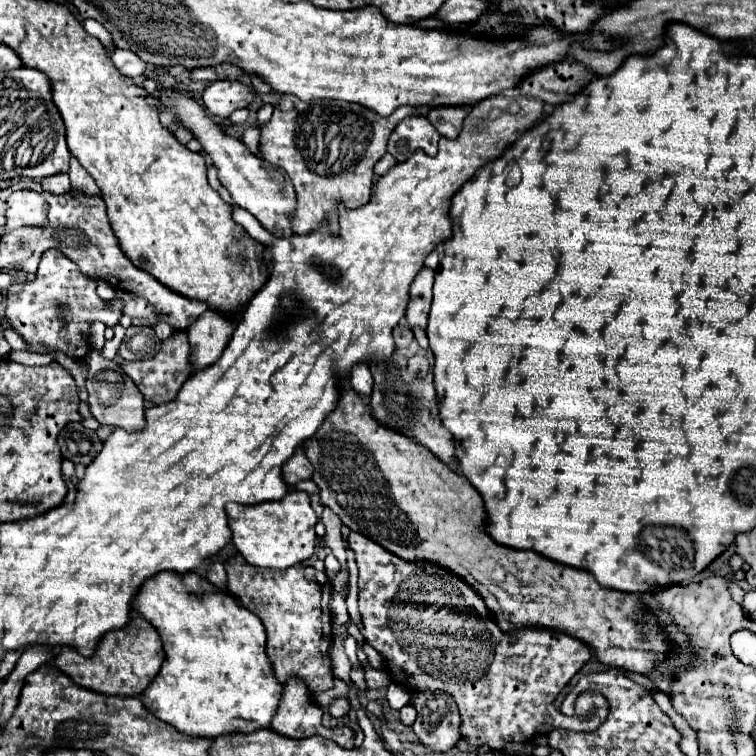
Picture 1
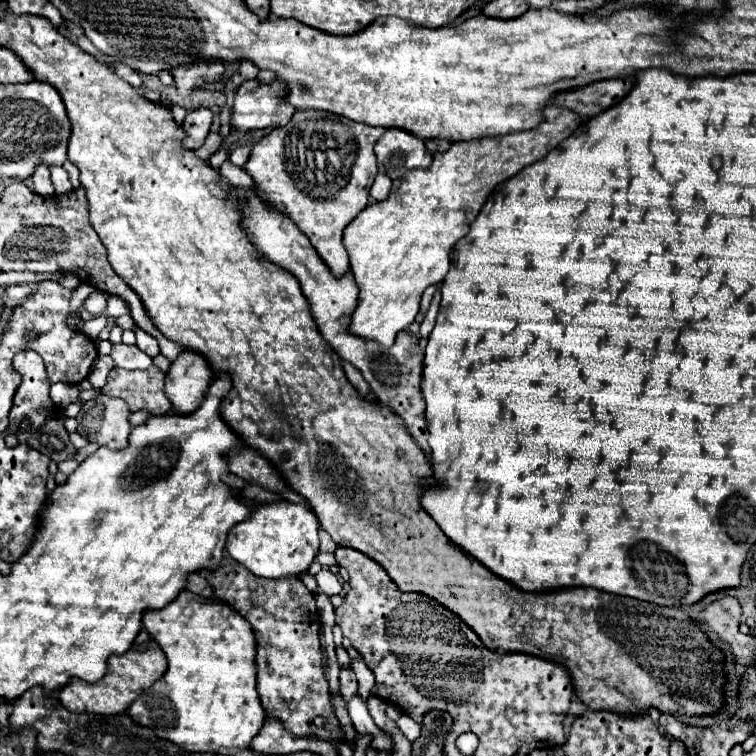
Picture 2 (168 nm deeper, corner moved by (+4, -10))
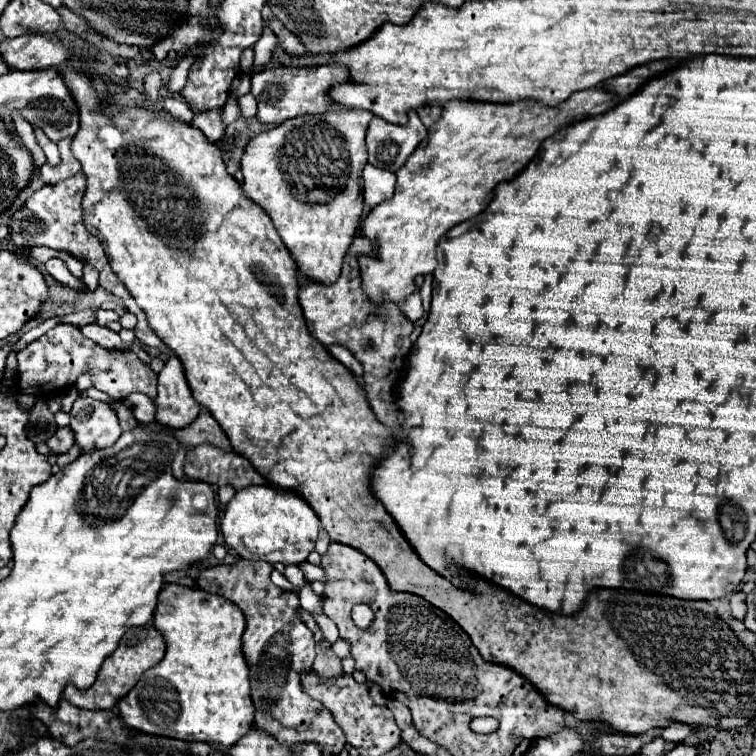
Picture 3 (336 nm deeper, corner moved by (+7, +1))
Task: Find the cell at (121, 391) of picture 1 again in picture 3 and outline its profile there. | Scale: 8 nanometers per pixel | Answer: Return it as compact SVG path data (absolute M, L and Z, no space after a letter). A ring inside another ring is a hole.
M79 397L73 403L71 429L75 431L75 443L81 451L111 447L121 435L115 409L91 397Z

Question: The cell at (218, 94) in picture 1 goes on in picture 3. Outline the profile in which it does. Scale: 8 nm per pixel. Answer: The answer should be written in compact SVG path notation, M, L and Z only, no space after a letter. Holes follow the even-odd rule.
M337 63L317 65L317 67L303 67L303 69L289 69L289 67L277 67L277 69L263 69L251 75L251 89L253 97L257 99L257 119L261 123L279 125L285 119L303 115L303 113L323 113L331 101L325 97L327 89L333 83L347 81L347 69Z

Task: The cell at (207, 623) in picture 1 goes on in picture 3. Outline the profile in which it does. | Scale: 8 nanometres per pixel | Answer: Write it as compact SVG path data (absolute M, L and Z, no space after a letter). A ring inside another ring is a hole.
M165 583L153 613L153 625L161 631L167 643L167 653L163 661L145 671L139 683L119 701L119 715L133 729L183 741L205 741L213 749L227 751L253 725L249 667L241 653L241 635L245 631L241 609L221 595L211 595L197 587L189 589L177 583Z

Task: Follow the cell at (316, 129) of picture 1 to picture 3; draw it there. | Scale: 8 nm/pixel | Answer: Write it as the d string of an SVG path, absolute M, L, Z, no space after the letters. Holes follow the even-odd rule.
M333 103L327 113L293 117L275 129L263 131L245 147L241 159L245 195L267 211L291 257L295 259L297 269L307 277L313 277L313 281L335 283L339 279L343 257L355 237L355 229L359 227L363 215L361 171L367 165L365 133L371 119L371 111L347 109Z

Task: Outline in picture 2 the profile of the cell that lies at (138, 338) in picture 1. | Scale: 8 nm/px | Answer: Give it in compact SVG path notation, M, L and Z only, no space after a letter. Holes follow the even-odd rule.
M112 344L110 352L116 366L126 370L146 370L152 366L152 358L146 356L138 346L126 346L126 344Z

